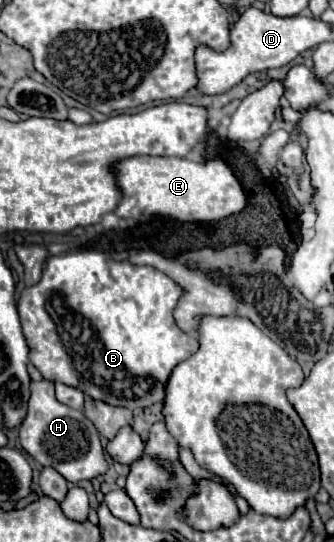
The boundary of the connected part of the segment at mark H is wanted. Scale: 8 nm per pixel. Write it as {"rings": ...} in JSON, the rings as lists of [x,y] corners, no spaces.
{"rings":[[[49,380],[31,382],[31,396],[27,404],[27,416],[19,430],[21,446],[33,456],[41,466],[55,468],[67,482],[93,480],[107,470],[107,460],[99,442],[97,428],[85,418],[83,412],[59,404],[55,398],[55,386]]]}

